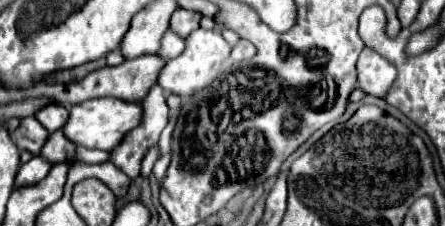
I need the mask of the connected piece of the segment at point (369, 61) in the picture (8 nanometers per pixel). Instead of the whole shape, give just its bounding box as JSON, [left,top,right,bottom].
[357,50,397,98]

